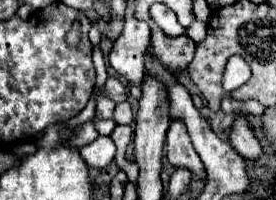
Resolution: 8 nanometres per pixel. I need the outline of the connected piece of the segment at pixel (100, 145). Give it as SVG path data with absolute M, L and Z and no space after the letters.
M99 136L95 142L83 146L83 160L93 168L107 168L114 159L115 145L109 136Z

